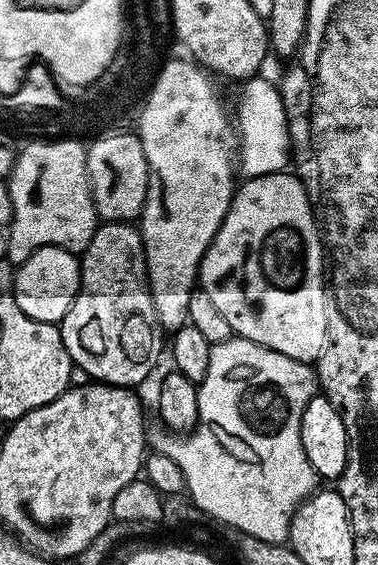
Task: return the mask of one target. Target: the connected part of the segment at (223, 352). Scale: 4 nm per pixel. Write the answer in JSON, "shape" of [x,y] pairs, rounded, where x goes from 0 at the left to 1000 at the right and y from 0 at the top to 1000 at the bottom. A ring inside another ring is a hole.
{"shape":[[[616,596],[585,607],[561,609],[556,650],[545,653],[545,667],[521,683],[519,694],[524,696],[524,747],[519,754],[495,766],[468,770],[434,759],[421,759],[423,763],[407,765],[405,770],[399,765],[399,796],[439,802],[439,809],[455,809],[471,819],[471,830],[481,834],[487,846],[495,881],[516,890],[524,901],[540,903],[553,920],[569,922],[574,919],[577,924],[595,926],[595,935],[622,936],[661,950],[688,952],[693,959],[749,963],[762,952],[762,933],[770,927],[772,912],[841,862],[836,858],[836,855],[841,857],[836,832],[820,823],[820,816],[799,795],[799,773],[794,772],[799,731],[817,710],[841,697],[841,673],[828,644],[778,639],[778,632],[757,632],[757,625],[725,625],[725,618],[704,618],[659,600]]]}

